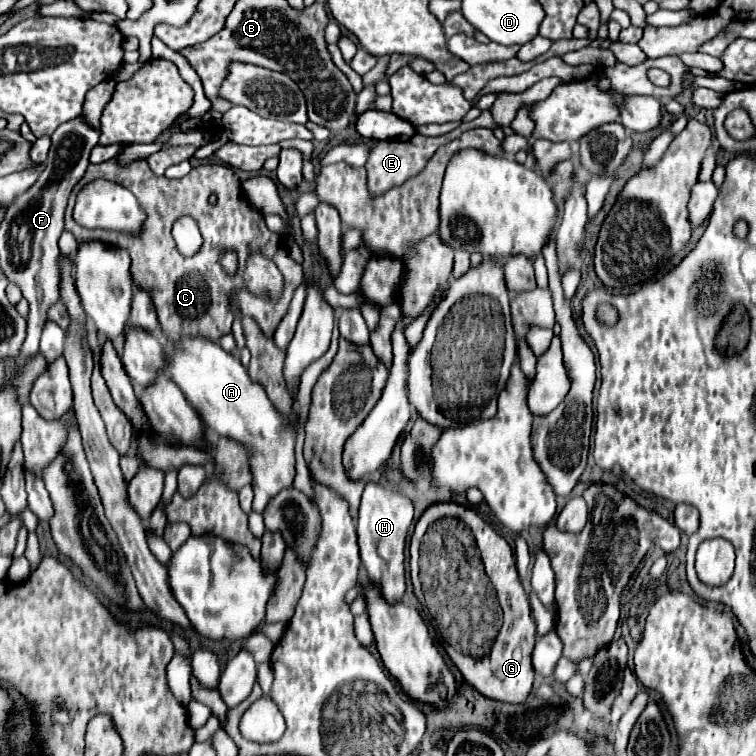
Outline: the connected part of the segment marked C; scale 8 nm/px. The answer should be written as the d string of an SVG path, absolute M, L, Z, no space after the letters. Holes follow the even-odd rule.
M110 159L98 165L88 165L88 171L76 183L72 189L72 195L68 199L68 211L66 211L66 231L70 231L78 243L82 241L106 241L116 247L124 247L130 257L132 257L132 279L134 285L144 289L158 313L158 321L162 325L162 333L170 343L180 343L182 339L192 339L192 337L202 337L212 343L220 343L224 335L232 331L232 321L234 315L228 305L228 295L234 293L236 303L242 307L244 315L250 315L260 331L266 337L272 337L278 323L288 311L290 299L294 289L302 283L302 265L296 263L286 247L282 247L282 237L274 231L270 231L264 223L264 217L260 211L254 211L250 203L246 201L240 179L238 175L220 163L206 163L200 167L194 167L186 177L182 179L168 179L168 177L156 177L146 159L140 163L132 163L132 167L122 167ZM92 179L108 179L114 181L138 199L142 211L146 213L146 219L142 223L142 233L140 235L130 235L124 231L108 231L108 229L86 229L80 227L72 219L72 209L74 209L74 199L78 189L92 181ZM216 193L218 201L212 205L208 203L208 197ZM190 215L198 221L200 231L204 235L204 245L194 257L184 257L178 253L174 239L172 239L172 223L182 217ZM224 251L234 251L238 255L238 271L234 277L224 275L224 269L220 267L218 259ZM260 251L266 257L270 257L276 267L280 269L284 277L284 287L278 299L272 297L256 297L250 291L244 289L240 269L244 269L244 261L250 253Z

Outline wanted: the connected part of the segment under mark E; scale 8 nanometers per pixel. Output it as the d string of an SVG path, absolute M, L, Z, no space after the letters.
M490 109L482 111L482 115L476 117L474 121L462 123L458 129L454 129L454 131L450 131L450 133L446 133L446 135L440 135L440 137L414 135L408 143L404 143L404 141L378 141L378 143L372 147L372 153L370 153L370 159L368 159L368 179L370 179L368 183L370 183L370 191L372 191L374 195L378 195L378 193L388 191L390 187L402 185L406 179L418 175L418 173L424 169L426 161L436 153L436 149L438 149L440 145L446 145L446 143L450 143L452 139L460 137L464 131L476 129L476 127L486 127L486 129L496 129L496 127L498 127L498 123L494 121Z

